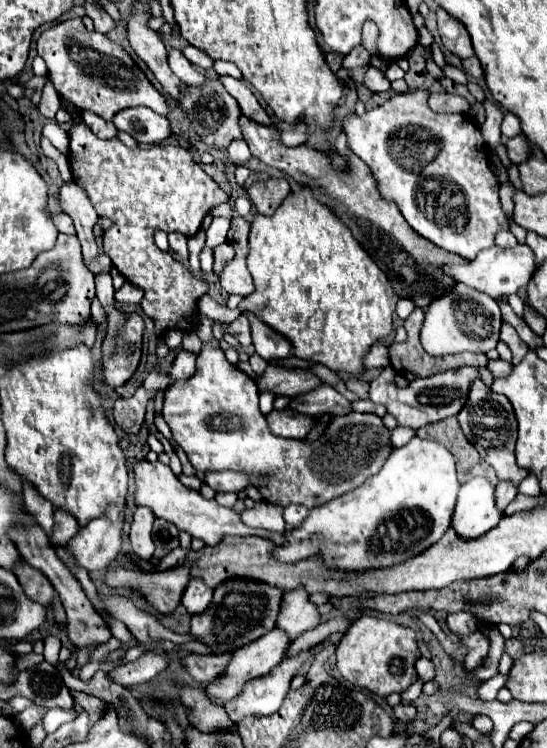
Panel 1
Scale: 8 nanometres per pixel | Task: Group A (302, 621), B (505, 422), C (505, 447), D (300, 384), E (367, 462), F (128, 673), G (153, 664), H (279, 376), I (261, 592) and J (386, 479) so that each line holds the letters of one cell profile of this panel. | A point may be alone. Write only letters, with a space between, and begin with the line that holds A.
A
B C
D H
E
F G
I
J

